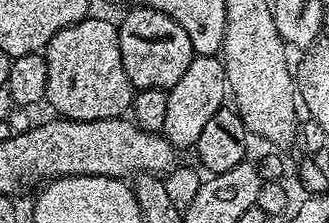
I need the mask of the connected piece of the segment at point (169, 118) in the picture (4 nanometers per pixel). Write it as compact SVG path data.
M194 55L191 65L187 65L187 73L175 81L175 85L168 88L169 96L167 97L167 114L163 120L163 134L166 141L172 147L184 149L192 148L199 141L199 133L203 133L203 128L207 125L208 119L216 111L226 106L227 103L227 84L225 81L225 65L217 55Z

